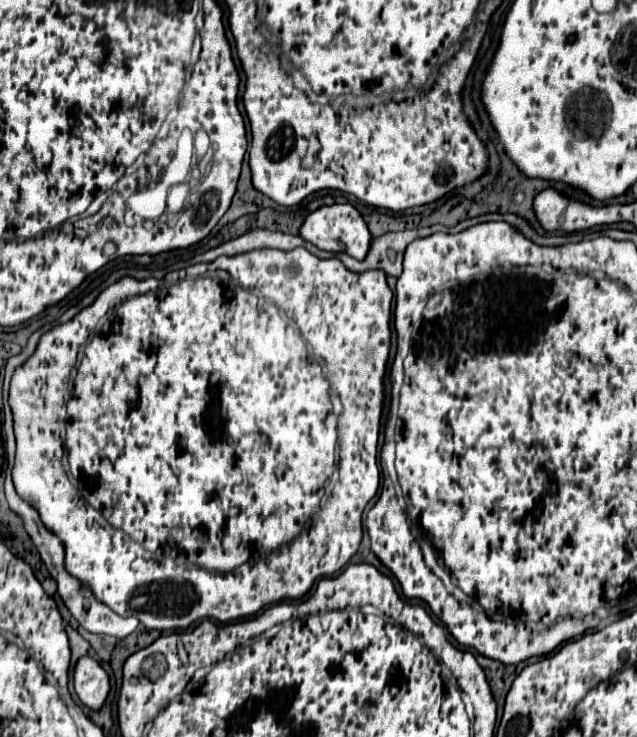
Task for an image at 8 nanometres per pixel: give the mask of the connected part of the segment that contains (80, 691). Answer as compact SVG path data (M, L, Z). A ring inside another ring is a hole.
M81 656L75 664L73 688L85 706L99 710L109 692L107 672L91 656Z

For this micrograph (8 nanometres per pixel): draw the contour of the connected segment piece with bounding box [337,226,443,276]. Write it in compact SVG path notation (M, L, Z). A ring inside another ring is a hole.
M427 226L427 228L415 228L415 230L403 230L403 232L385 232L383 236L377 236L371 240L371 248L367 252L365 260L355 260L349 254L337 256L343 260L343 264L353 272L365 272L371 268L385 270L387 276L399 276L403 270L403 252L409 242L415 238L423 238L429 234L435 234L443 230L441 226Z

